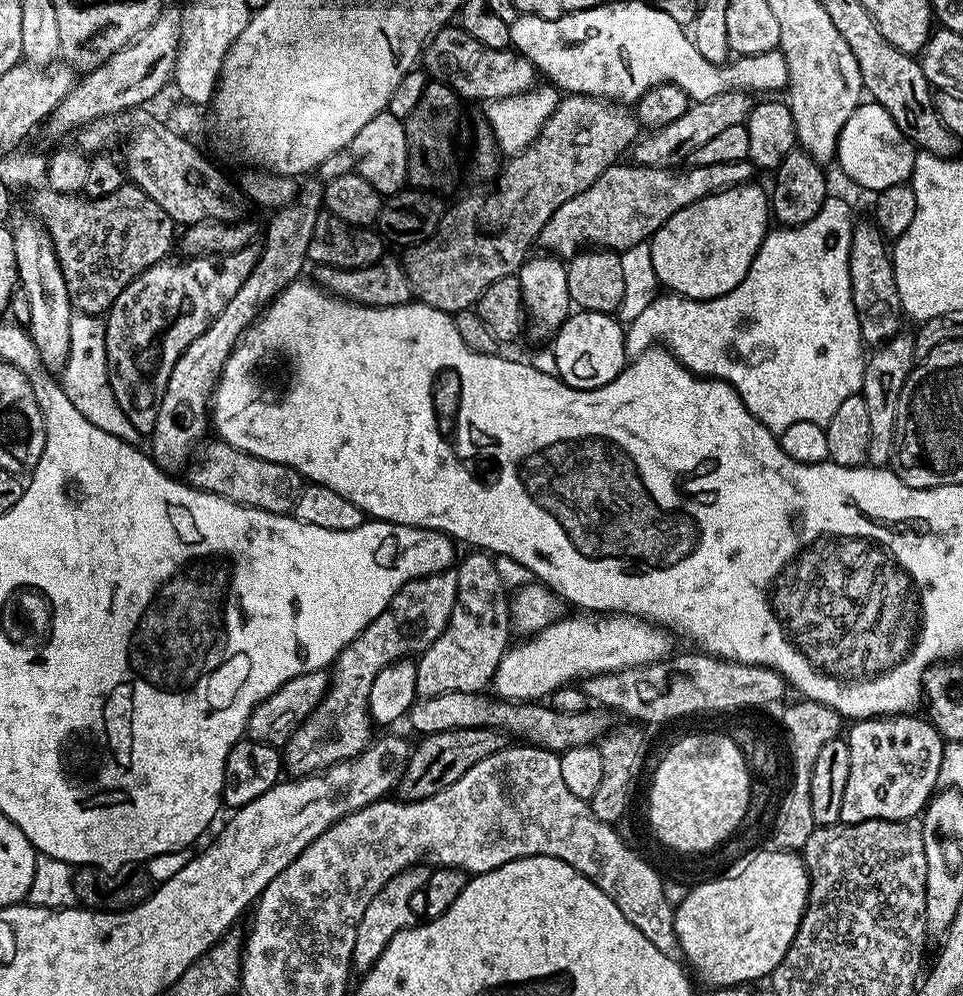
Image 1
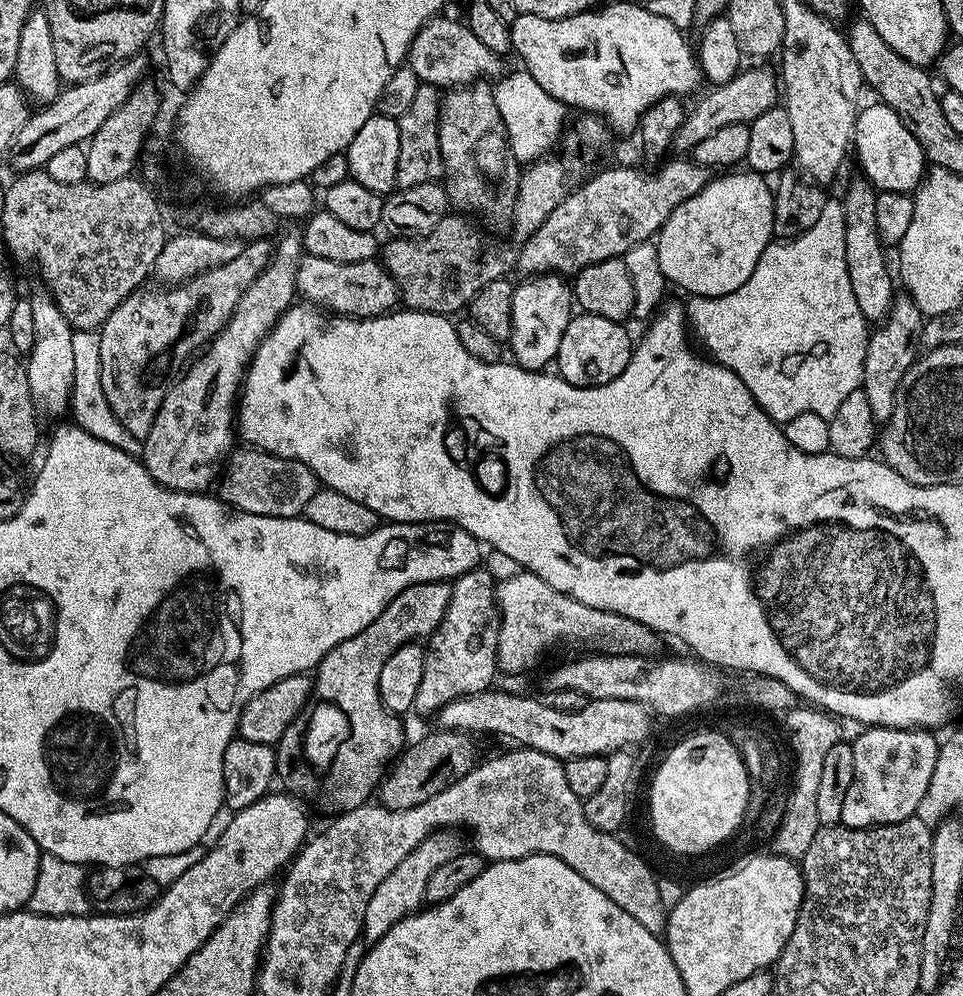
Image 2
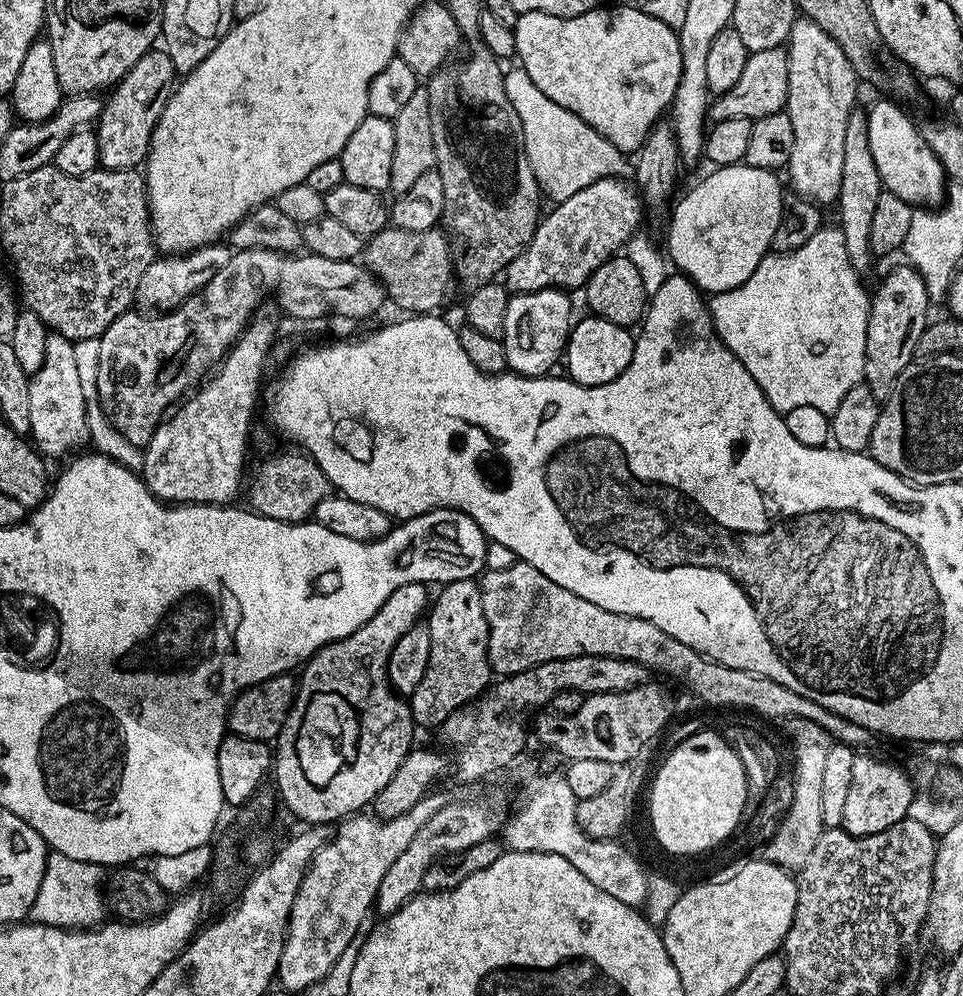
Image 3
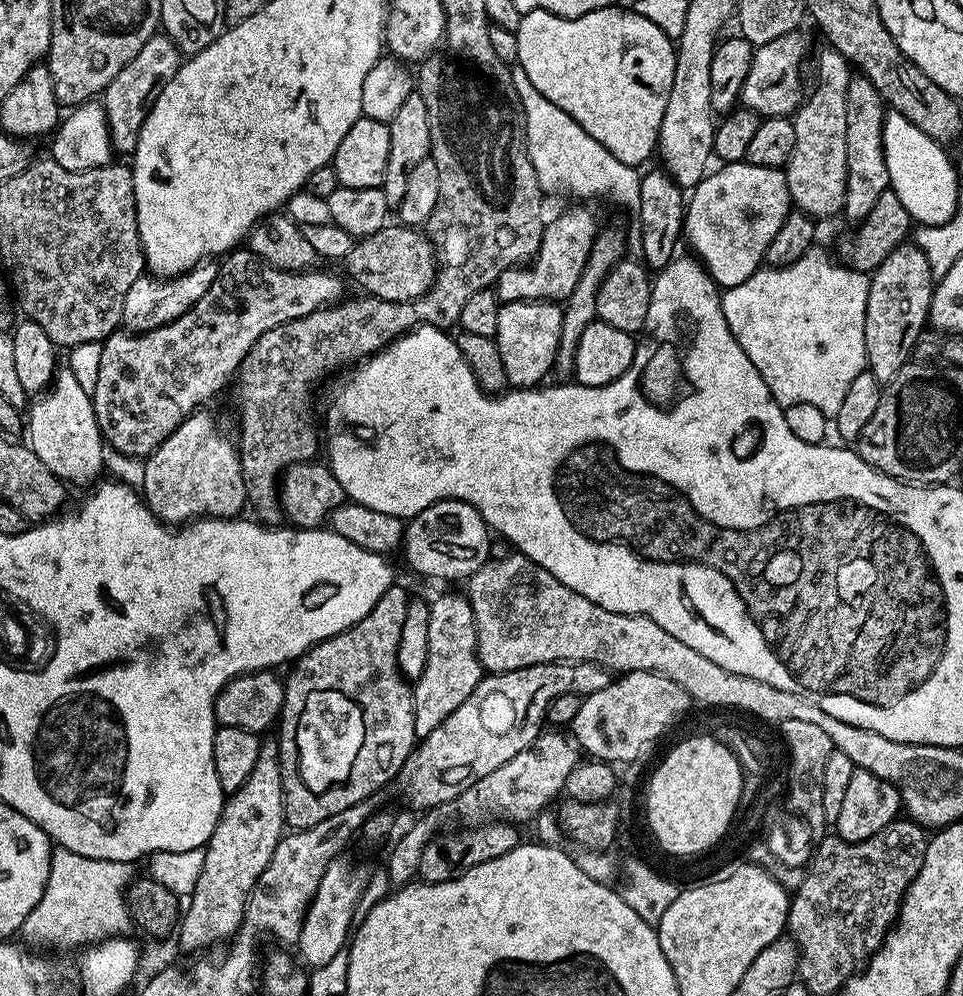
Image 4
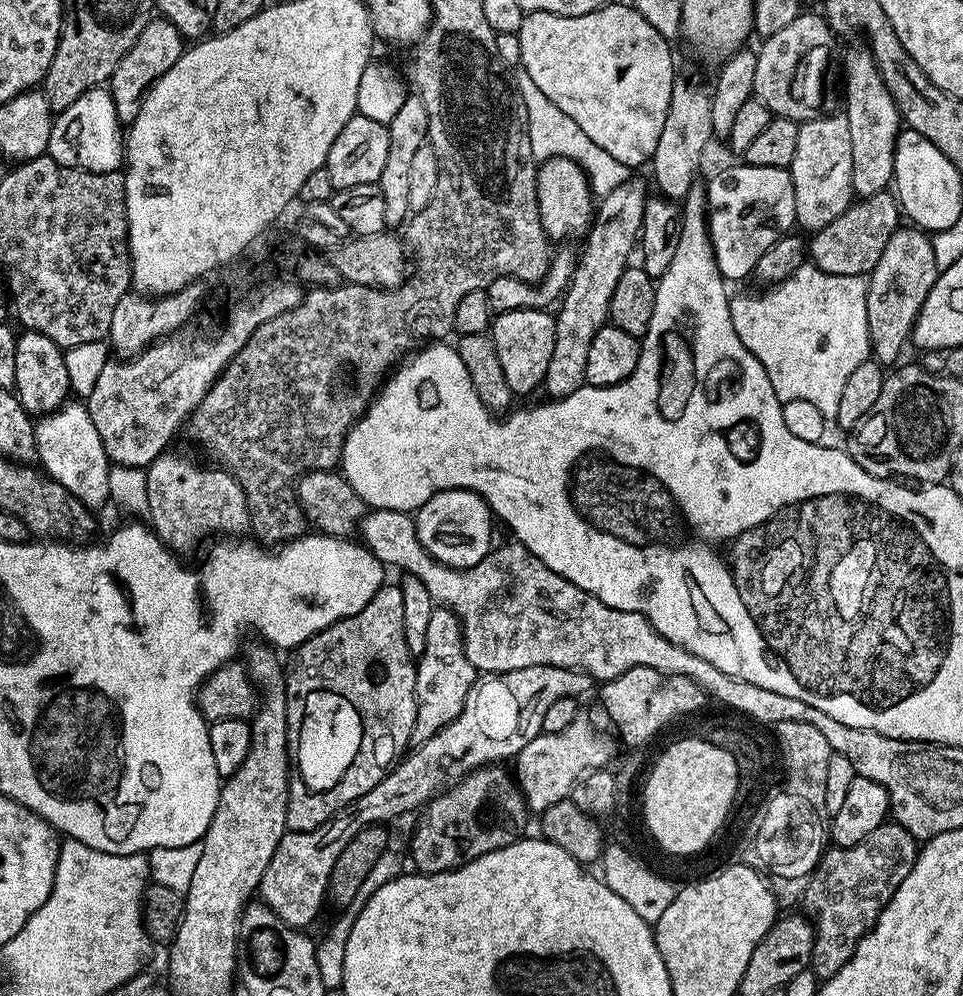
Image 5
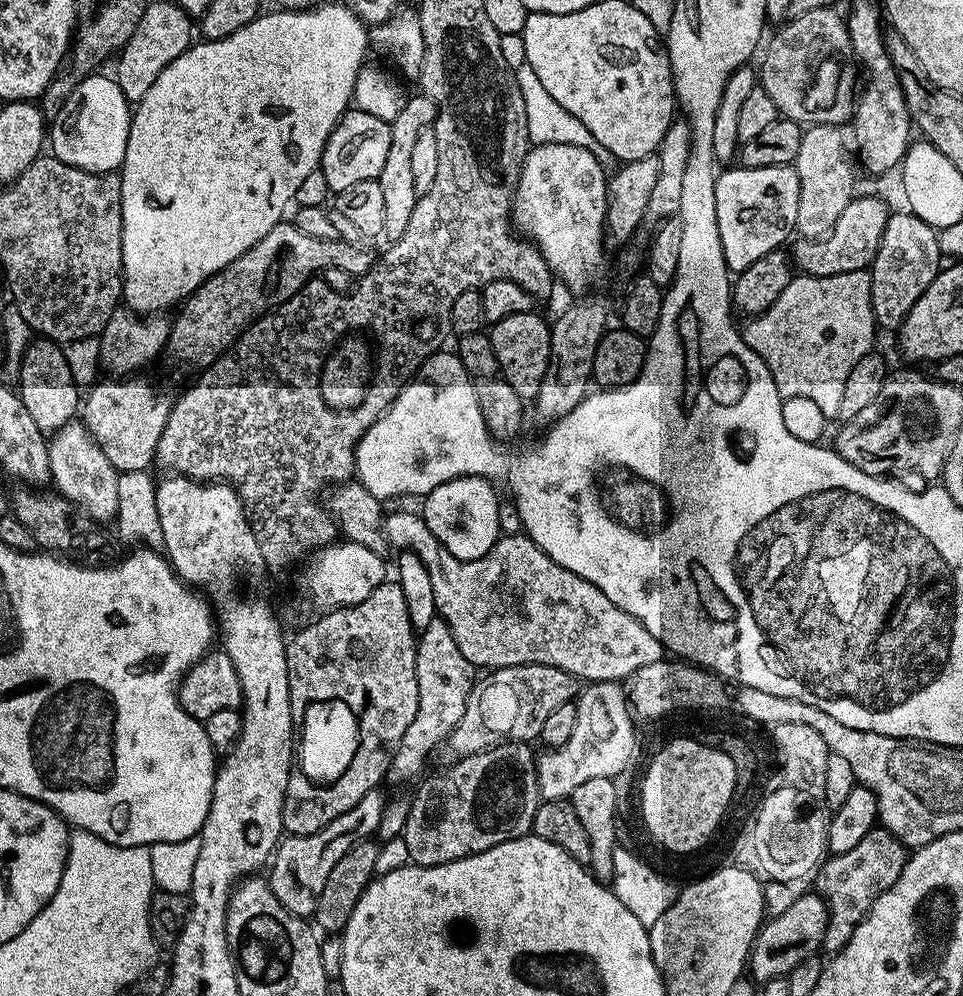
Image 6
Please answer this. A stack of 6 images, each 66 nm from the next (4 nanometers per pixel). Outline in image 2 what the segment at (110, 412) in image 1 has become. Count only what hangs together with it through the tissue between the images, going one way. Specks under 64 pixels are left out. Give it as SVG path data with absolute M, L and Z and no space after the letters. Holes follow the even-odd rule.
M74 331L74 380L71 391L70 414L75 423L80 425L86 434L94 434L102 442L110 442L110 446L118 446L126 454L137 458L144 455L144 441L134 438L118 418L114 418L114 410L110 410L110 402L106 402L106 393L102 391L101 340L95 331Z

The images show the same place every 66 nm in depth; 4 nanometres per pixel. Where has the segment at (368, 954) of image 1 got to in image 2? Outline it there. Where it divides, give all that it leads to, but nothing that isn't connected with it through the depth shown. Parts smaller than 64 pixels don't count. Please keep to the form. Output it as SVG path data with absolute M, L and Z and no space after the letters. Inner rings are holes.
M450 828L429 832L425 840L418 842L418 846L414 846L414 850L410 850L410 854L406 854L406 858L402 858L402 862L398 862L398 866L394 866L394 870L390 870L386 878L382 878L378 890L374 890L374 894L370 894L370 902L366 902L362 929L365 941L368 939L368 942L374 942L382 938L382 934L386 934L390 926L402 922L402 918L411 916L414 912L421 911L425 903L426 882L430 882L430 874L434 874L438 866L450 862L450 858L454 858L462 851L459 834L461 835L459 831Z

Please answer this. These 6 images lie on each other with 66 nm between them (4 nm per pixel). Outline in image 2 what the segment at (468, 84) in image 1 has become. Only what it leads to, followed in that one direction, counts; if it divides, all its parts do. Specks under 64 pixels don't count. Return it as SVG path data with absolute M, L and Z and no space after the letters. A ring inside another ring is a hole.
M448 14L432 17L423 24L408 48L406 67L414 70L422 84L433 84L435 88L447 90L461 84L488 82L505 71L501 53L482 46L478 38L463 23L451 20Z

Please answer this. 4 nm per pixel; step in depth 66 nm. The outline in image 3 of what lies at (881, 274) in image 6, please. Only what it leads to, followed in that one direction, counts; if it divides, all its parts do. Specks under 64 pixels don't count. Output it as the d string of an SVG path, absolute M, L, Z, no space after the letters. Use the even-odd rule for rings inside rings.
M900 264L884 276L884 281L876 288L869 301L866 330L866 358L864 360L865 384L880 401L887 400L894 382L902 370L909 367L916 356L918 340L922 330L930 322L928 306L932 299L928 293L928 281L916 268Z

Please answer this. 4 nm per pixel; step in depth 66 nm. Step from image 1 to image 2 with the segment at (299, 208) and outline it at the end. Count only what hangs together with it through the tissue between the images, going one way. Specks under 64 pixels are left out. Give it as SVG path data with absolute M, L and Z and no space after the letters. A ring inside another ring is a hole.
M299 227L289 228L292 229L284 237L281 235L275 241L268 265L254 282L250 282L224 329L169 388L154 418L154 426L150 426L150 434L146 434L144 465L150 478L164 488L175 492L207 493L211 489L208 487L217 483L228 454L233 451L234 417L248 363L258 346L272 333L272 327L280 321L282 313L292 307L298 296L296 274L300 258L305 255L304 234Z

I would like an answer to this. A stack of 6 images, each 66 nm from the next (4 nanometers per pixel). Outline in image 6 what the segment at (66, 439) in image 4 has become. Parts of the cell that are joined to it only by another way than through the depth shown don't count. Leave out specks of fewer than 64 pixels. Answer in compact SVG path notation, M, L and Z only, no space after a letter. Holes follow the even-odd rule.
M81 421L67 423L49 437L48 453L53 487L81 512L97 522L111 521L118 508L118 476L106 454L92 440Z

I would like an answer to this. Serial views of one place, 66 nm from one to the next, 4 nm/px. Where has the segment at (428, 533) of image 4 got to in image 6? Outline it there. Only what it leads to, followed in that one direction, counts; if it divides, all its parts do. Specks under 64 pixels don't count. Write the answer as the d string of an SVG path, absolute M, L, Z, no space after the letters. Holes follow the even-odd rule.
M459 476L456 480L438 486L423 497L422 515L426 526L430 528L434 538L438 538L441 546L450 554L454 554L454 558L459 560L482 558L482 554L486 554L490 550L490 546L494 546L494 542L500 539L502 535L502 529L500 529L500 500L496 497L495 490L488 484L491 483L483 476Z

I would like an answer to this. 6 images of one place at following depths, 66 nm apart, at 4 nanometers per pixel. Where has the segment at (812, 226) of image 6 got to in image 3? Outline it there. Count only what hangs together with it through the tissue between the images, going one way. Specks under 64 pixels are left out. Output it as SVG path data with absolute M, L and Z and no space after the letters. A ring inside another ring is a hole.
M797 22L792 25L792 33L786 41L788 53L788 102L786 111L794 126L794 150L786 175L792 179L791 191L806 200L813 200L821 206L835 205L838 190L842 190L842 150L846 143L846 122L857 107L856 84L858 77L850 58L842 54L842 46L822 30L822 26L811 22Z

